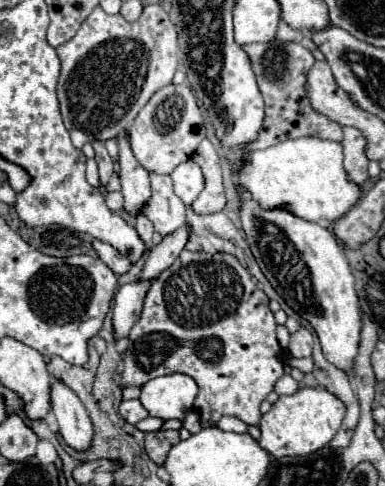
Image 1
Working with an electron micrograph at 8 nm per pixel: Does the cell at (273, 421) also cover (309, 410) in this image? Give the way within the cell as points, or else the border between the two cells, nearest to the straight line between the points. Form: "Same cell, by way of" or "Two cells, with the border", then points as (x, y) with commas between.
Same cell, by way of (294, 425)

